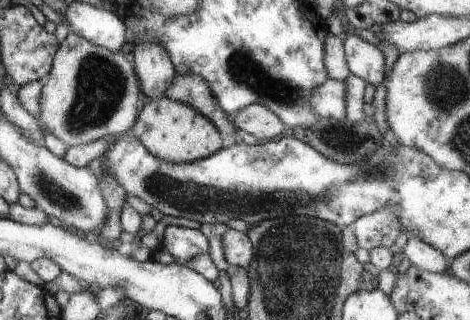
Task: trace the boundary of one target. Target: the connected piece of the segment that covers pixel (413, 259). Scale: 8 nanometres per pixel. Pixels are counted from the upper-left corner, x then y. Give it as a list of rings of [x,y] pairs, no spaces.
[[[409,238],[408,242],[404,246],[404,258],[409,260],[412,266],[419,268],[420,270],[427,270],[434,274],[444,274],[447,269],[450,268],[451,261],[442,254],[439,250],[432,248],[426,242],[422,242],[420,238]]]

